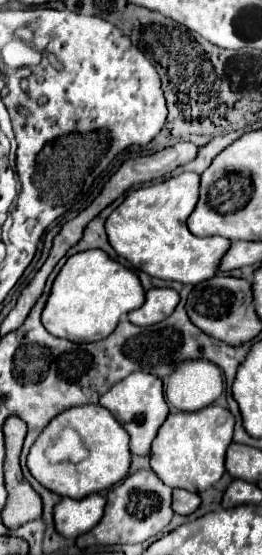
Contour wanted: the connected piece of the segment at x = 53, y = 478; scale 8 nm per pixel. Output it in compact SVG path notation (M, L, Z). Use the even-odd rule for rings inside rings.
M86 404L86 406L76 406L70 410L64 410L62 414L58 414L58 418L52 418L46 424L46 430L42 430L42 434L38 436L38 440L34 442L34 446L30 448L28 454L28 470L30 474L50 492L58 494L58 496L68 496L68 498L86 498L88 494L94 492L102 492L108 490L110 486L122 482L128 474L130 468L130 450L128 450L128 432L118 426L116 418L100 404ZM62 426L74 426L80 434L80 438L86 442L86 448L90 450L90 458L80 462L80 464L66 464L66 466L54 466L50 462L46 462L44 454L36 454L36 450L46 450L46 446L50 444L50 438L54 438L54 434L58 434L58 430L62 430Z

